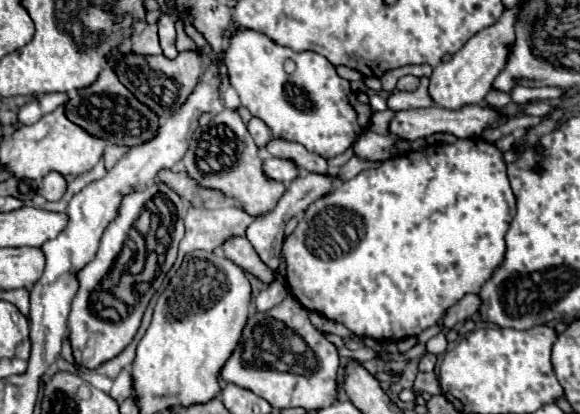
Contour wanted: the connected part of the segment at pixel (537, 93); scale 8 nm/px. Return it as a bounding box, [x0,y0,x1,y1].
[511,84,564,105]

